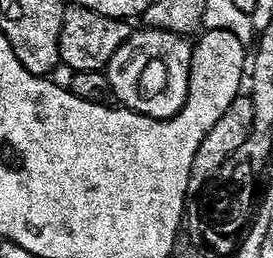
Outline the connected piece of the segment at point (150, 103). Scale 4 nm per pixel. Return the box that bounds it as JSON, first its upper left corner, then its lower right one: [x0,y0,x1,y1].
[104,29,194,119]

